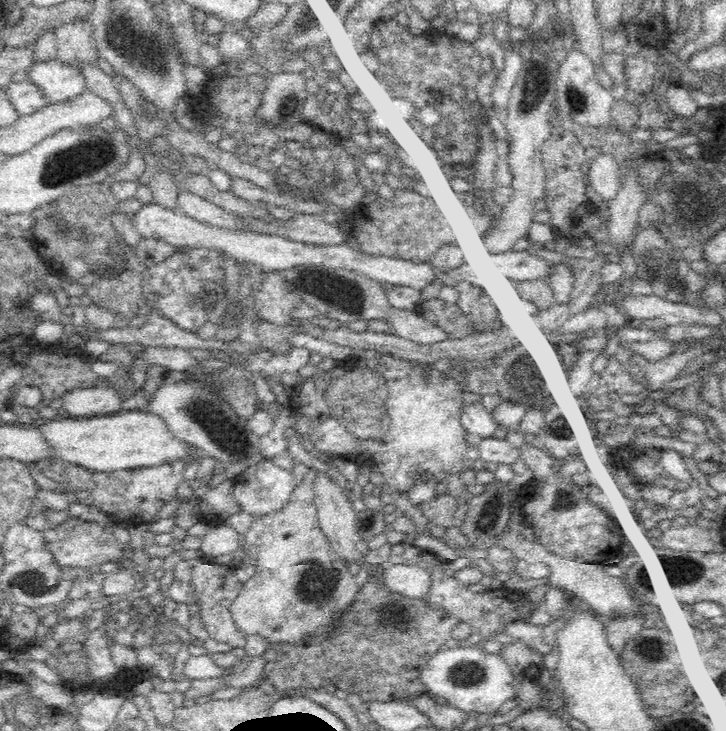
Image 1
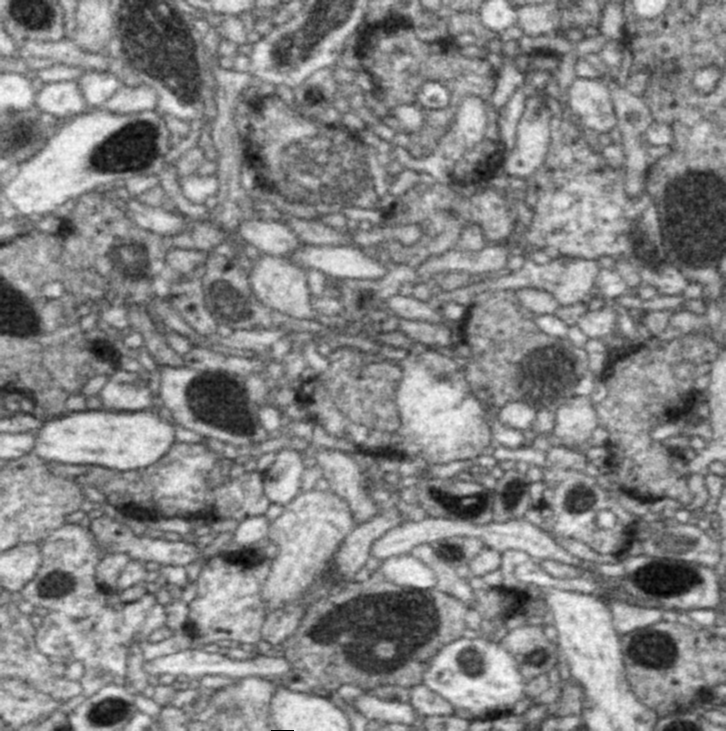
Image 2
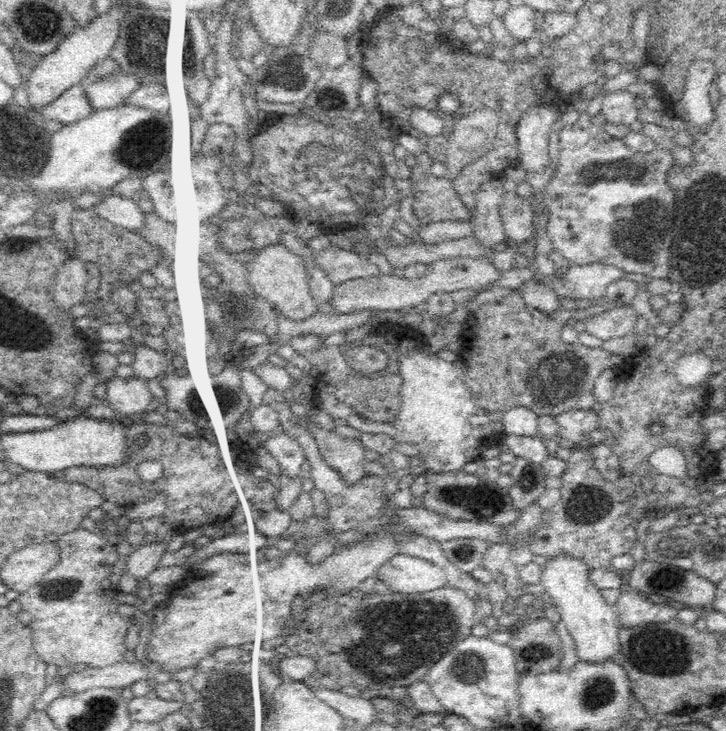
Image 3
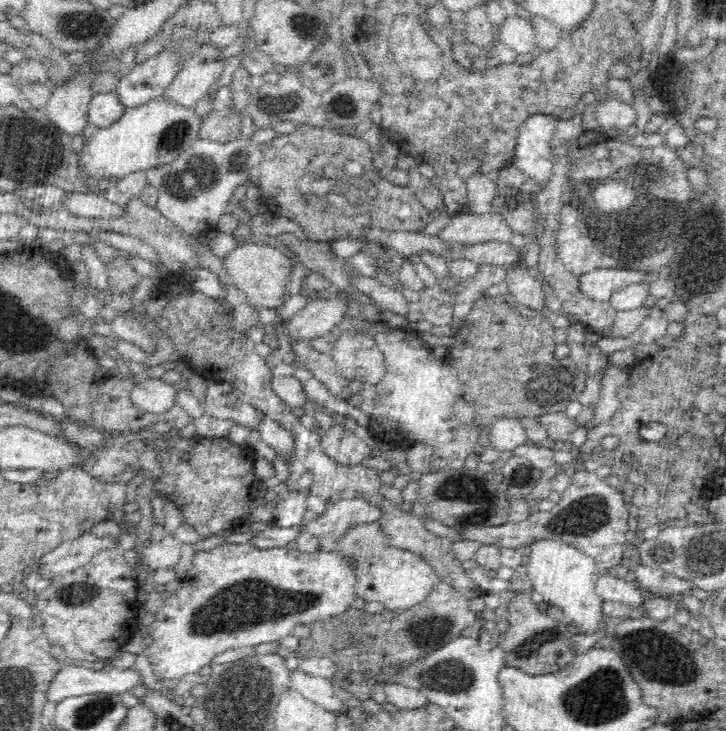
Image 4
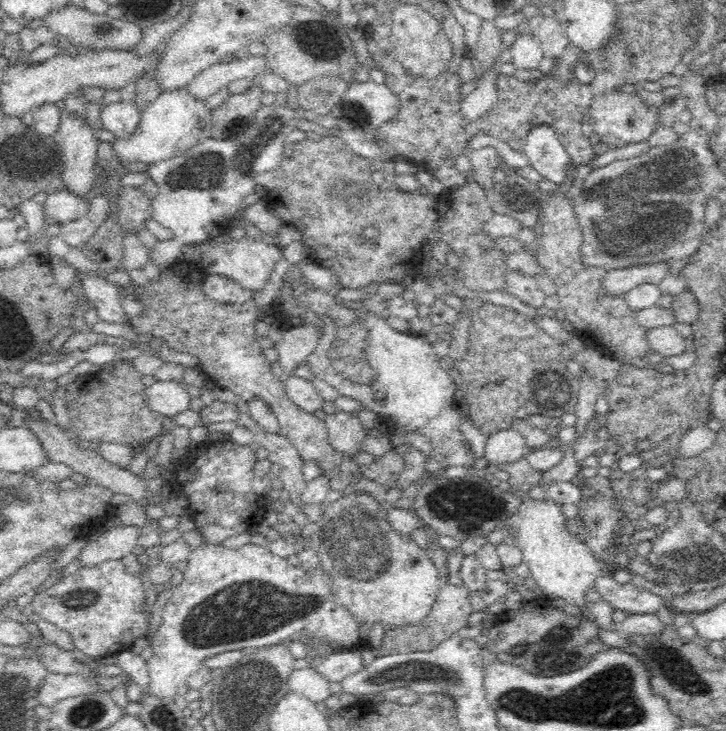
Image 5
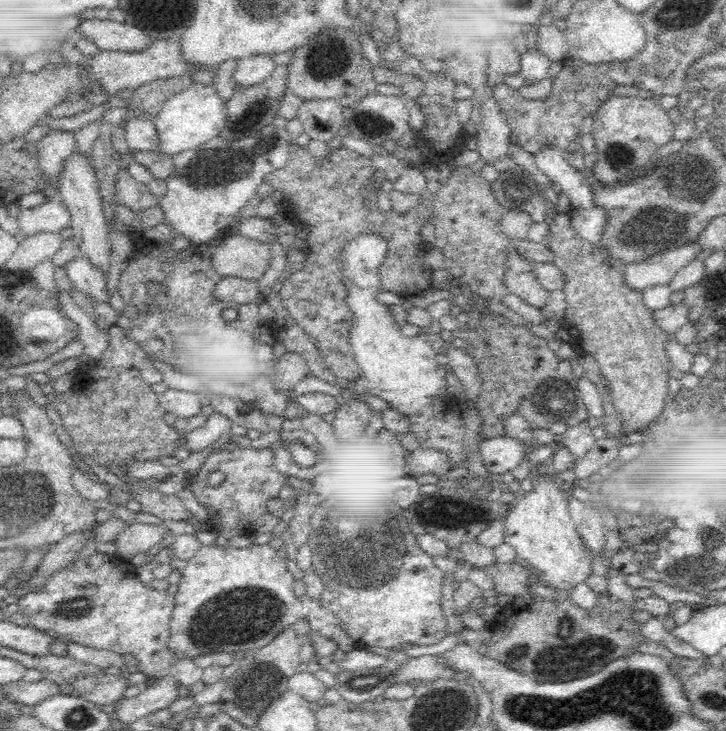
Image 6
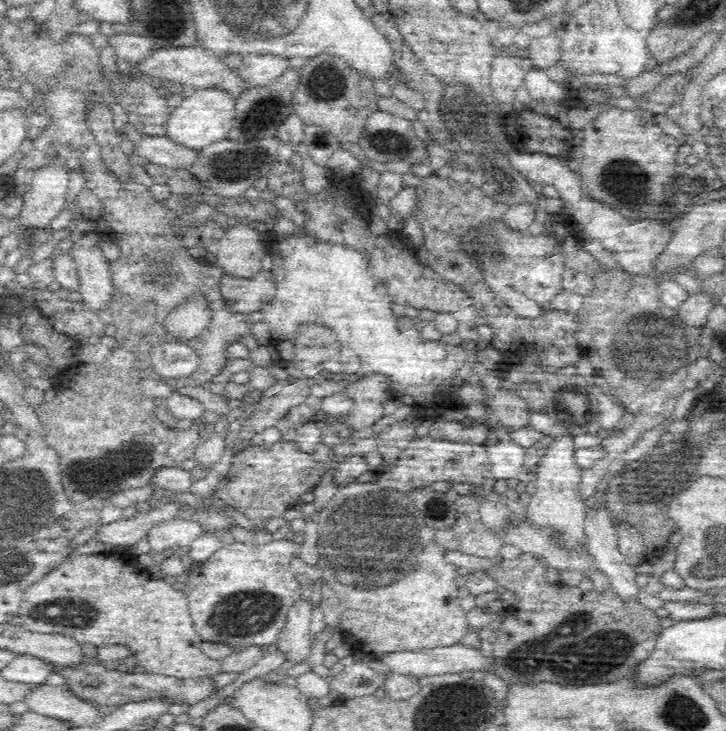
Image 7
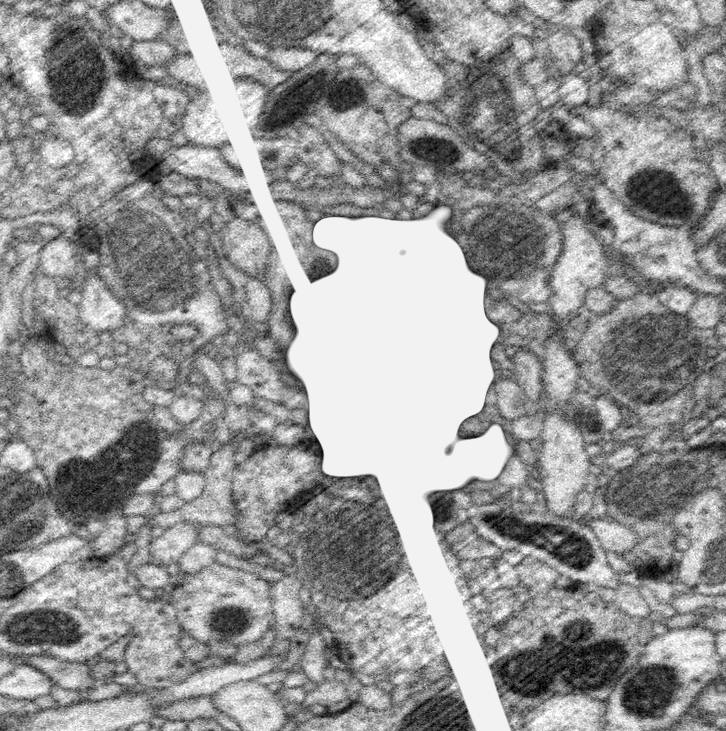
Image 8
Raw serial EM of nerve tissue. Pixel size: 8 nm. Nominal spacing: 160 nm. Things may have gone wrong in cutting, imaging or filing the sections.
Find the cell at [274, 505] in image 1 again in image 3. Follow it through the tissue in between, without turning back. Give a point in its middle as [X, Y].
[291, 457]

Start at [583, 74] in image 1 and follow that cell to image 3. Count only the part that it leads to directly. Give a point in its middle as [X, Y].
[619, 108]

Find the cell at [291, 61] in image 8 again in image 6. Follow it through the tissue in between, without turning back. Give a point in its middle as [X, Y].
[250, 71]

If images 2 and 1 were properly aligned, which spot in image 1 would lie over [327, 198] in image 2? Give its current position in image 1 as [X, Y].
[314, 202]

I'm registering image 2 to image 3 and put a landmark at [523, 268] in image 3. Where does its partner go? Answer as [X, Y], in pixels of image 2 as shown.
[516, 269]

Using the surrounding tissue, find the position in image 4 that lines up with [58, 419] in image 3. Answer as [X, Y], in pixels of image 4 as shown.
[67, 418]

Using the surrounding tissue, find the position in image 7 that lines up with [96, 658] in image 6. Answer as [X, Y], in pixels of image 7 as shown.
[104, 654]

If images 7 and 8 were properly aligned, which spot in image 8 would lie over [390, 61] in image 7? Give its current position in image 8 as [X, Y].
[406, 54]

